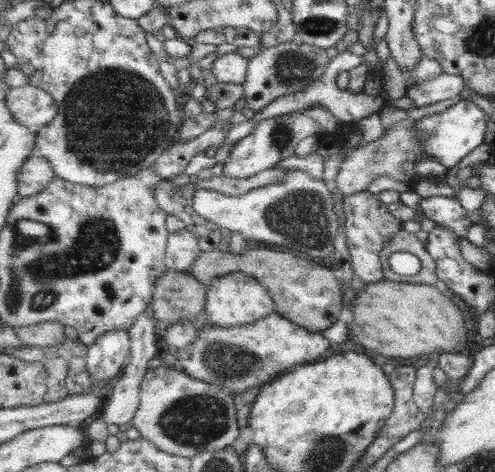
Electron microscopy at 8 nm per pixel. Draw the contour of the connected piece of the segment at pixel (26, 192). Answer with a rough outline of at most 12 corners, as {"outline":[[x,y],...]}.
{"outline":[[33,155],[20,173],[20,197],[42,194],[58,175]]}

